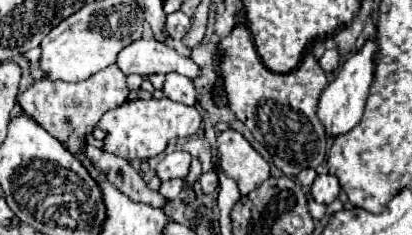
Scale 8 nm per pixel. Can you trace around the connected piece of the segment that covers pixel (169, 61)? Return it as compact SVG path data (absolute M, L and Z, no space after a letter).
M135 40L129 46L125 46L115 62L123 74L169 74L177 72L187 78L199 76L199 66L185 56L179 56L175 50L167 48L159 40Z

